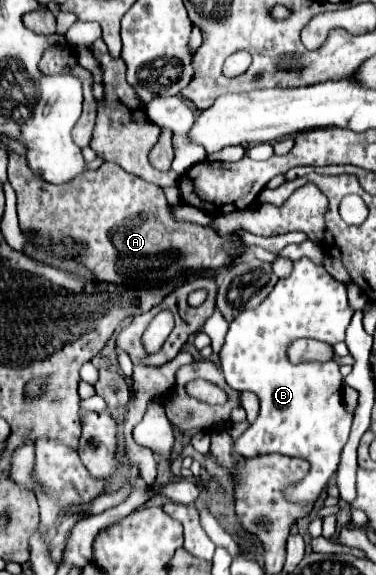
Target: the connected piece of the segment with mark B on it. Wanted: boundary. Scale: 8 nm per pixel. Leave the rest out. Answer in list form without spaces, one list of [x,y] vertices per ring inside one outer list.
[[[302,259],[302,261],[296,261],[294,263],[294,271],[286,277],[286,279],[280,279],[274,287],[274,291],[266,297],[264,303],[260,303],[258,307],[254,309],[248,309],[248,311],[242,311],[232,323],[230,323],[230,329],[228,329],[228,335],[226,335],[226,343],[220,351],[220,365],[224,369],[224,375],[226,375],[226,381],[232,389],[243,392],[243,391],[254,391],[258,395],[260,401],[260,410],[258,414],[258,419],[248,427],[248,431],[238,439],[234,441],[234,455],[236,457],[256,457],[256,455],[264,455],[264,453],[282,453],[282,455],[290,455],[290,457],[302,457],[306,461],[310,461],[310,473],[306,475],[306,479],[300,483],[300,485],[294,485],[286,495],[290,499],[296,499],[300,503],[310,503],[310,501],[316,501],[318,495],[322,493],[322,489],[328,485],[330,477],[334,475],[334,471],[338,469],[338,463],[340,463],[340,453],[342,453],[342,447],[346,445],[348,441],[348,435],[350,435],[350,425],[352,425],[352,415],[344,411],[344,405],[342,405],[342,395],[340,395],[340,387],[342,387],[342,375],[338,371],[338,365],[336,363],[304,363],[304,365],[292,365],[288,359],[286,359],[286,349],[288,345],[294,341],[294,339],[300,338],[313,338],[317,340],[324,341],[330,345],[335,345],[336,343],[343,342],[345,340],[345,331],[354,315],[354,309],[348,305],[348,297],[346,297],[346,287],[344,283],[336,281],[324,267],[320,265],[314,265],[310,259]]]

